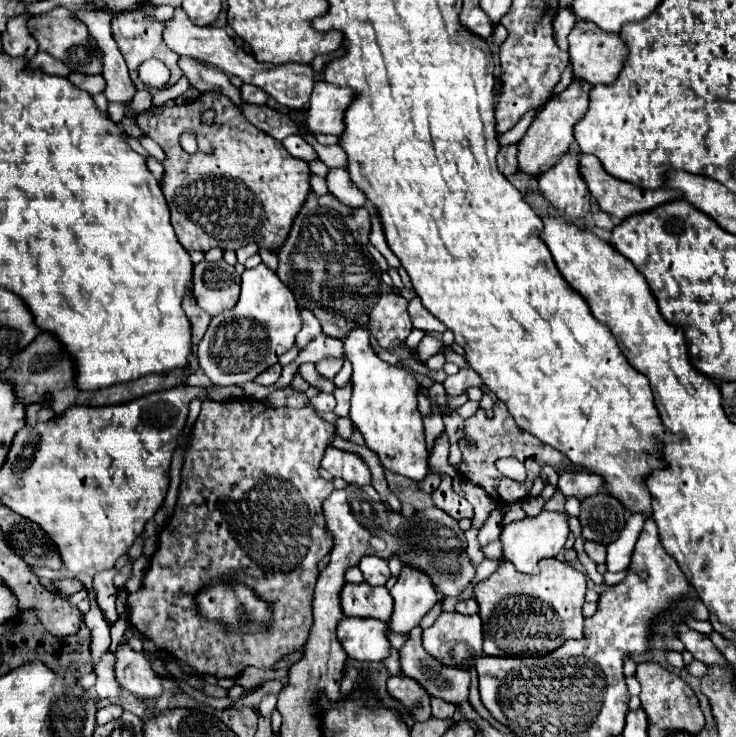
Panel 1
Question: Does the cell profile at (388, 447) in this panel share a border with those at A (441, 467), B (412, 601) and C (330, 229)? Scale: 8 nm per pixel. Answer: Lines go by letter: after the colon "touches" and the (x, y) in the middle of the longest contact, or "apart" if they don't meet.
A: touches (428, 462)
B: apart
C: touches (361, 329)

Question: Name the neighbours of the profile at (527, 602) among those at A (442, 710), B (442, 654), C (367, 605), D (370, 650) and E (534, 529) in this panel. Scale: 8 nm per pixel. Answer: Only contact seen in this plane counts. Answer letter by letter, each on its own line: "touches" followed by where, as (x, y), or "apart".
A: apart
B: touches (482, 633)
C: apart
D: apart
E: touches (515, 569)

